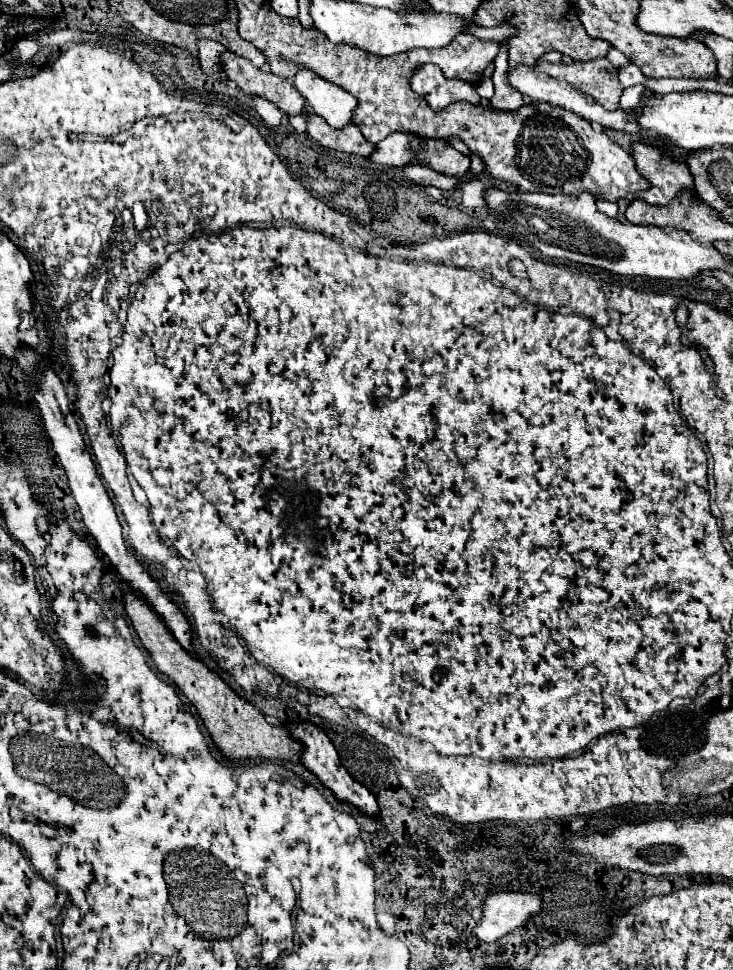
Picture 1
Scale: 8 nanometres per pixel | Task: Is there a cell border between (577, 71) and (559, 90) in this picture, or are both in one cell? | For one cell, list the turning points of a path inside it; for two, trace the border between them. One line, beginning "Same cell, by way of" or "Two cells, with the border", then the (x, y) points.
Two cells, with the border (540, 71), (553, 76), (553, 79), (564, 80), (564, 82), (568, 82), (570, 86), (577, 88), (580, 92), (585, 92), (588, 96), (592, 96)

